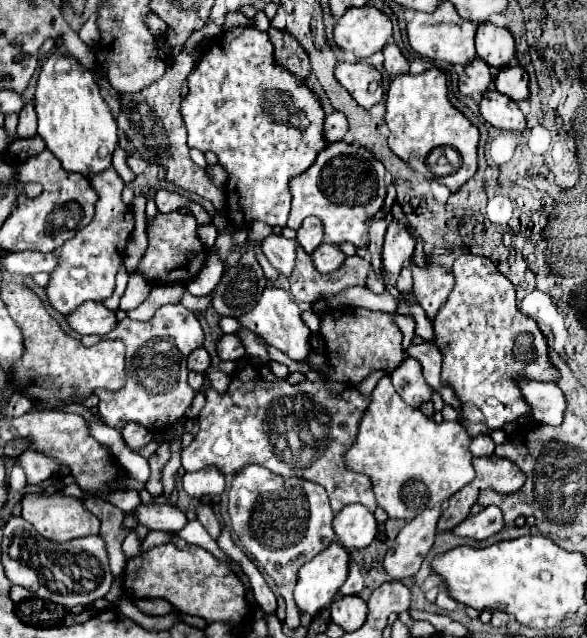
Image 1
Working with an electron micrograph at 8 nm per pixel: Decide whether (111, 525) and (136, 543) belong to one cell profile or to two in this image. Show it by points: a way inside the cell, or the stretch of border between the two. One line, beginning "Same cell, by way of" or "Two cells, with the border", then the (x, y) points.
Two cells, with the border (126, 563), (125, 556), (123, 555), (122, 543), (126, 536), (128, 535), (129, 531)

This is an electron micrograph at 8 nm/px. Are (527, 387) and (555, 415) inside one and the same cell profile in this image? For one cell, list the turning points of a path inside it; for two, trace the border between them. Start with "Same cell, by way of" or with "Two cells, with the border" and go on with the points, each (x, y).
Same cell, by way of (553, 400)

